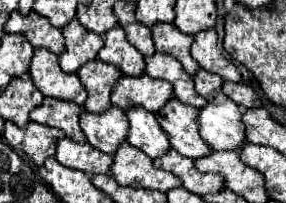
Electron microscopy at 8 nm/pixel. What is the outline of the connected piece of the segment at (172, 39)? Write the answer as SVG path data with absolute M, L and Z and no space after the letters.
M155 25L153 29L153 41L155 41L155 49L161 53L167 53L171 57L175 57L177 61L181 61L181 65L185 67L185 71L189 75L195 75L199 65L193 61L189 49L193 45L193 37L181 33L175 25Z

